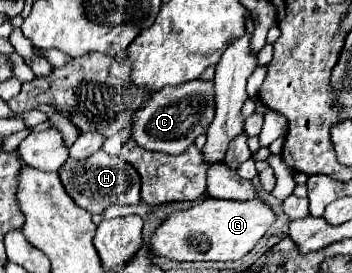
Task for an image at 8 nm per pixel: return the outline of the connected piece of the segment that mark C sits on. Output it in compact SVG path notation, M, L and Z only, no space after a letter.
M206 79L188 81L180 87L166 87L158 93L152 93L152 99L142 105L134 117L132 139L148 151L162 151L170 155L184 153L194 145L198 135L204 135L214 119L214 83Z

